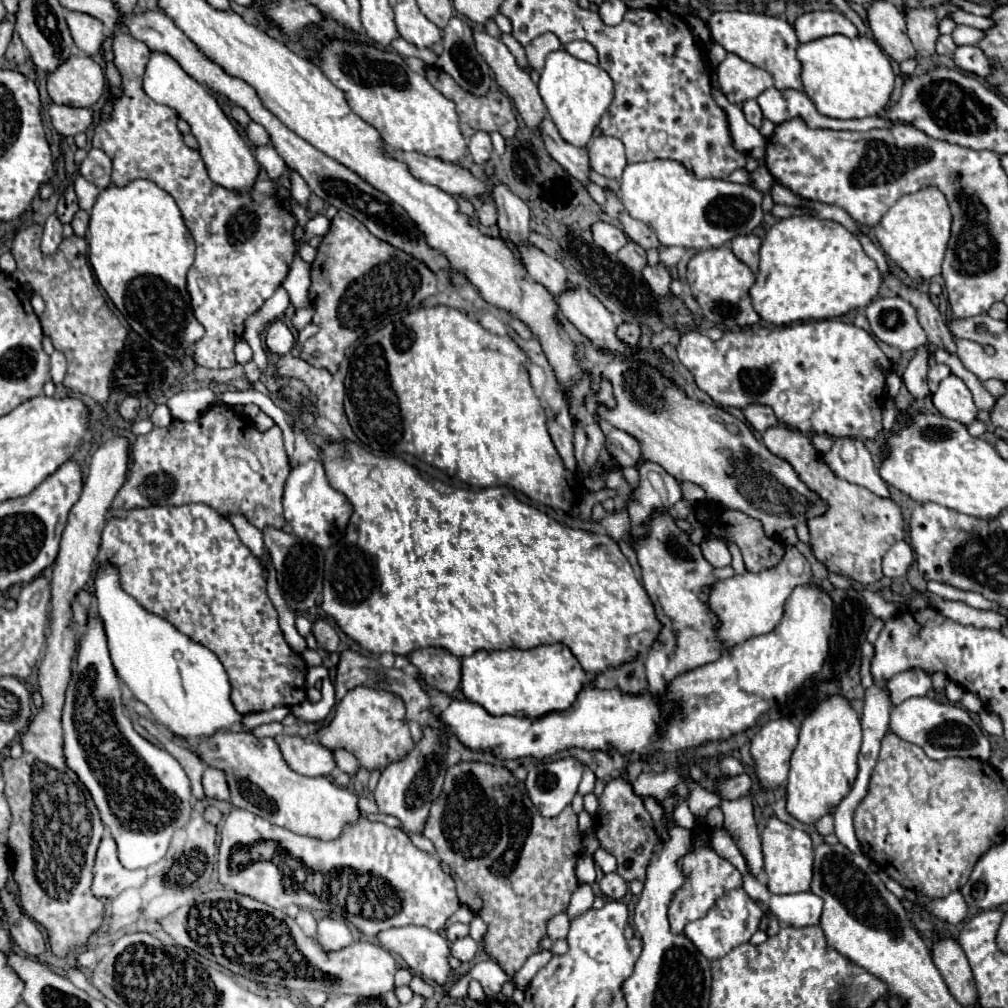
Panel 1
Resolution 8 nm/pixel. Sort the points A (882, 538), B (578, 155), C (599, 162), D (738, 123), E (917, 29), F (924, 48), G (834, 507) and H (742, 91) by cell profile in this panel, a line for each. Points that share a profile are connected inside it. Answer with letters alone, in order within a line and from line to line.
A G
B
C
D
E F
H

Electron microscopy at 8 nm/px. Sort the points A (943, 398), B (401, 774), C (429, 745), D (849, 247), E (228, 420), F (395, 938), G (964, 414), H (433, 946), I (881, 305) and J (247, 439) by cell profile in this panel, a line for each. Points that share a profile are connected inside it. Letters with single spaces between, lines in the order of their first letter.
A G
B C
D
E J
F H
I

